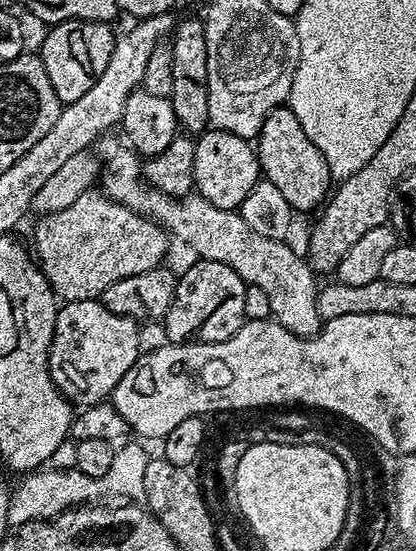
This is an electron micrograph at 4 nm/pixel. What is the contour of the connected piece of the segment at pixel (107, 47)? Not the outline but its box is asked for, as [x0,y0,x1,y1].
[38,19,117,105]

